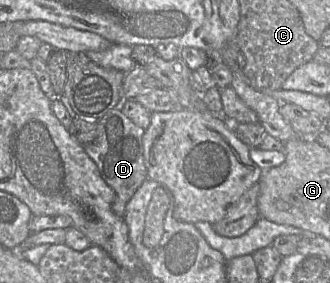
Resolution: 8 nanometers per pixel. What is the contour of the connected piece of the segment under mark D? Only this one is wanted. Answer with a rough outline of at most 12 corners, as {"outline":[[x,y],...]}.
{"outline":[[120,108],[84,146],[114,190],[113,212],[147,179],[144,131]]}

